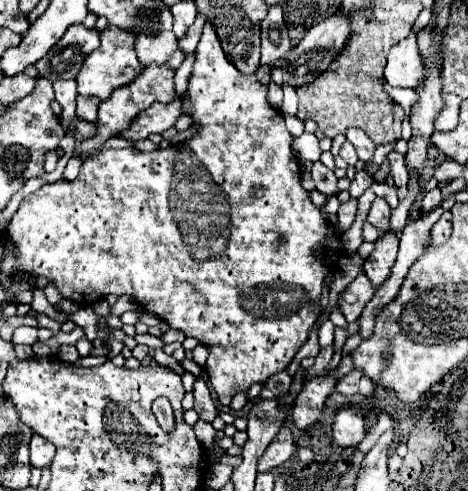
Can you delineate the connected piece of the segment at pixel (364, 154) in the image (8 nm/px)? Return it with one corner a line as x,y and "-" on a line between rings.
352,127
346,131
346,139
356,147
356,153
358,153
358,159
360,161
370,161
372,155
374,155
374,149
376,149
376,143
370,141
370,137
358,129
358,127

